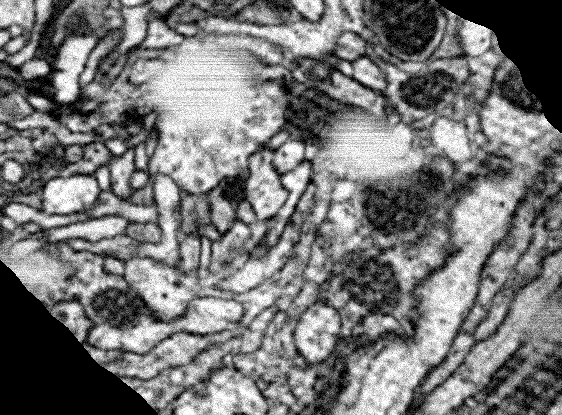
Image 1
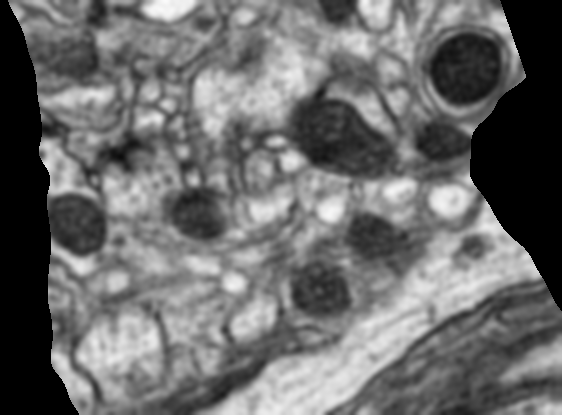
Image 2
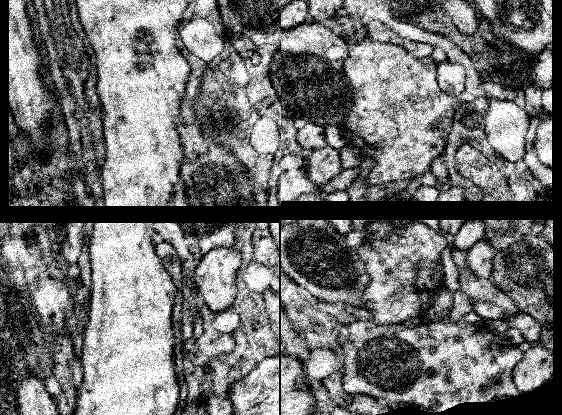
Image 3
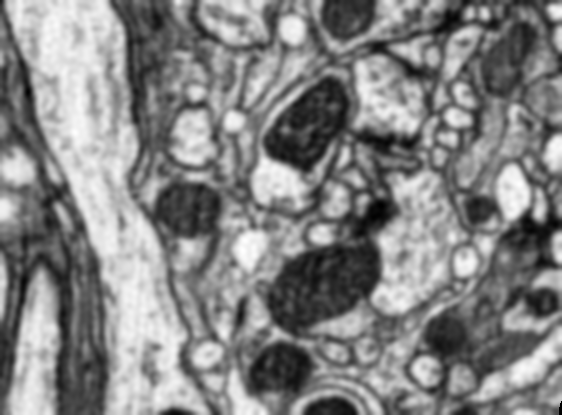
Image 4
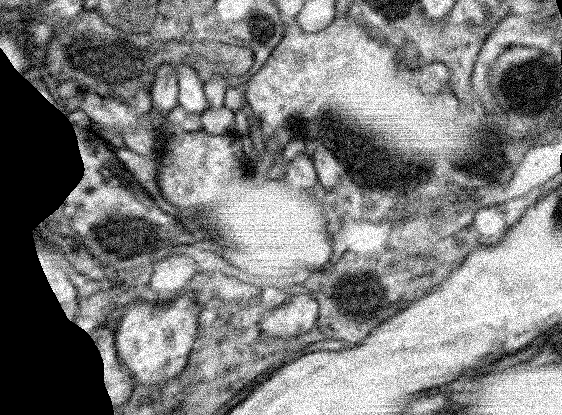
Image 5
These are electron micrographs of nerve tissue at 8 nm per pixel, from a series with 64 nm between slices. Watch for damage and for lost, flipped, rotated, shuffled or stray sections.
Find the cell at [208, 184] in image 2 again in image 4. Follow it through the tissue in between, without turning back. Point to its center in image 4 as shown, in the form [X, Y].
[344, 160]

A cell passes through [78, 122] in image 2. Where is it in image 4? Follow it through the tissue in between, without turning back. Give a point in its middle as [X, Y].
[457, 50]

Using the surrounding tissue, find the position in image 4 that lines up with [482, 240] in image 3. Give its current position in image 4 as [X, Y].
[464, 106]

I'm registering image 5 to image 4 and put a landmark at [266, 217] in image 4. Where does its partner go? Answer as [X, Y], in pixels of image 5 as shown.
[338, 242]

